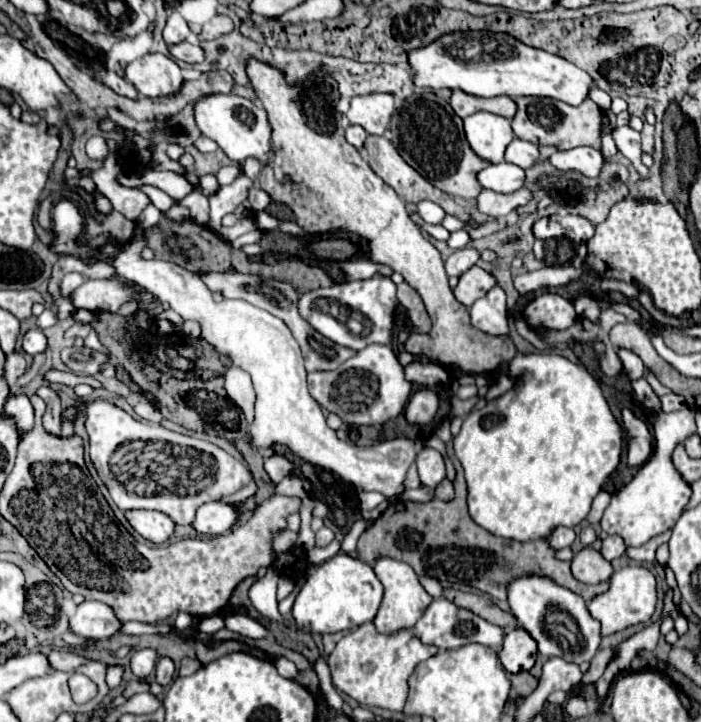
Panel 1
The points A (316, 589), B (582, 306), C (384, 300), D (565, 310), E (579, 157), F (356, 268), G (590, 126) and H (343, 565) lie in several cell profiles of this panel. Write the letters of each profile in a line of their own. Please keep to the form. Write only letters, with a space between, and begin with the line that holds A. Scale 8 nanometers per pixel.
A H
B
C
D
E
F
G

